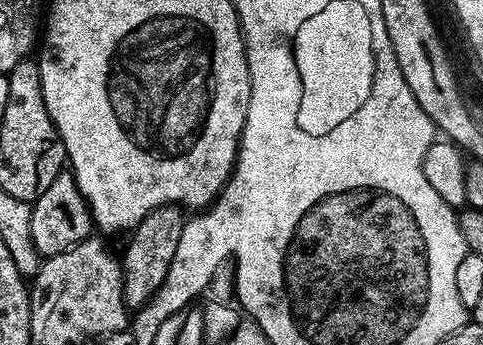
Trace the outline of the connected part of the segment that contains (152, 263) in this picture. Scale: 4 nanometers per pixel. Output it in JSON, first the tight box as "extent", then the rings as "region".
{"extent":[121,205,185,309],"region":[[[178,205],[153,209],[130,232],[131,240],[121,251],[123,265],[123,300],[129,309],[142,309],[161,289],[165,273],[177,253],[177,241],[181,241],[181,229],[185,222],[184,208]]]}

